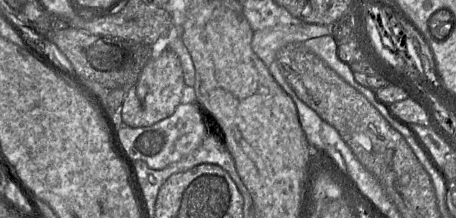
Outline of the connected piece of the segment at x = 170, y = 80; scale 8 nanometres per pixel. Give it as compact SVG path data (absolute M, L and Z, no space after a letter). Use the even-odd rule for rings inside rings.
M171 49L164 50L146 63L138 79L128 89L121 106L122 122L130 127L148 127L170 117L181 104L185 86L178 56Z

